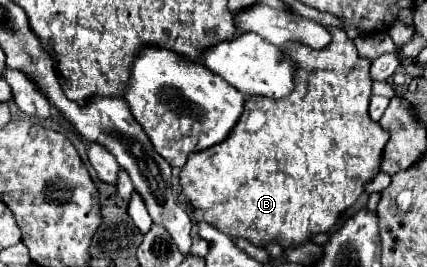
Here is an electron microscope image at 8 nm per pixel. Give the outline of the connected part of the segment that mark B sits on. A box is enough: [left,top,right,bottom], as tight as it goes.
[181,28,389,250]

